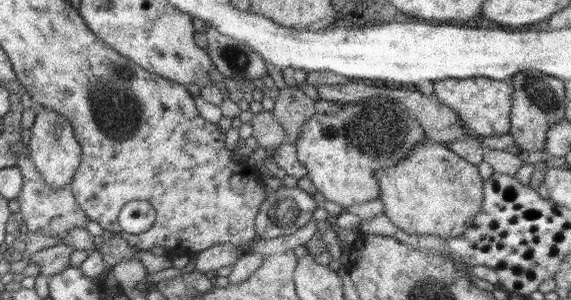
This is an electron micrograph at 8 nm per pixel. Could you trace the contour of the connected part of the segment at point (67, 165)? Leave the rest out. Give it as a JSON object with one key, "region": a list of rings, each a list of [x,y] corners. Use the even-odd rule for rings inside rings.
{"region":[[[33,103],[32,108],[37,113],[37,117],[30,129],[32,133],[29,145],[30,155],[47,186],[53,190],[61,190],[63,187],[70,186],[75,171],[81,165],[81,143],[77,141],[71,123],[61,113],[47,109],[39,103]]]}

